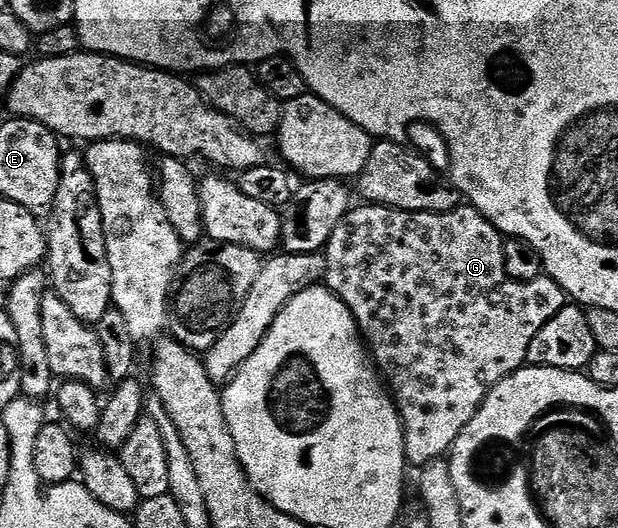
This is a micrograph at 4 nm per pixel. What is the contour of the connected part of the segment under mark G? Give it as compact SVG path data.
M368 204L363 207L364 208L360 208L360 206L353 207L352 211L346 214L346 218L342 218L342 222L338 222L338 230L334 230L334 234L330 234L330 242L322 253L324 257L324 275L322 280L328 289L350 310L350 314L356 320L356 326L360 329L360 335L366 345L367 351L370 353L371 359L374 361L375 367L382 373L383 379L386 381L387 387L394 397L396 410L400 414L400 424L404 427L405 461L407 461L409 465L416 464L415 466L423 466L435 460L445 459L445 457L451 453L458 434L462 434L464 427L474 418L474 414L482 406L482 402L490 394L492 387L498 382L502 382L510 373L525 367L528 351L530 350L530 342L534 342L534 334L538 334L538 330L542 330L542 326L546 326L546 322L550 322L550 318L554 318L554 314L558 314L558 310L562 310L566 307L566 297L564 291L560 289L560 283L547 274L541 274L538 279L531 280L525 284L521 280L510 278L510 274L506 274L506 262L504 261L505 237L477 210L477 208L461 206L455 208L453 212L403 212L397 208L385 208L382 204Z

